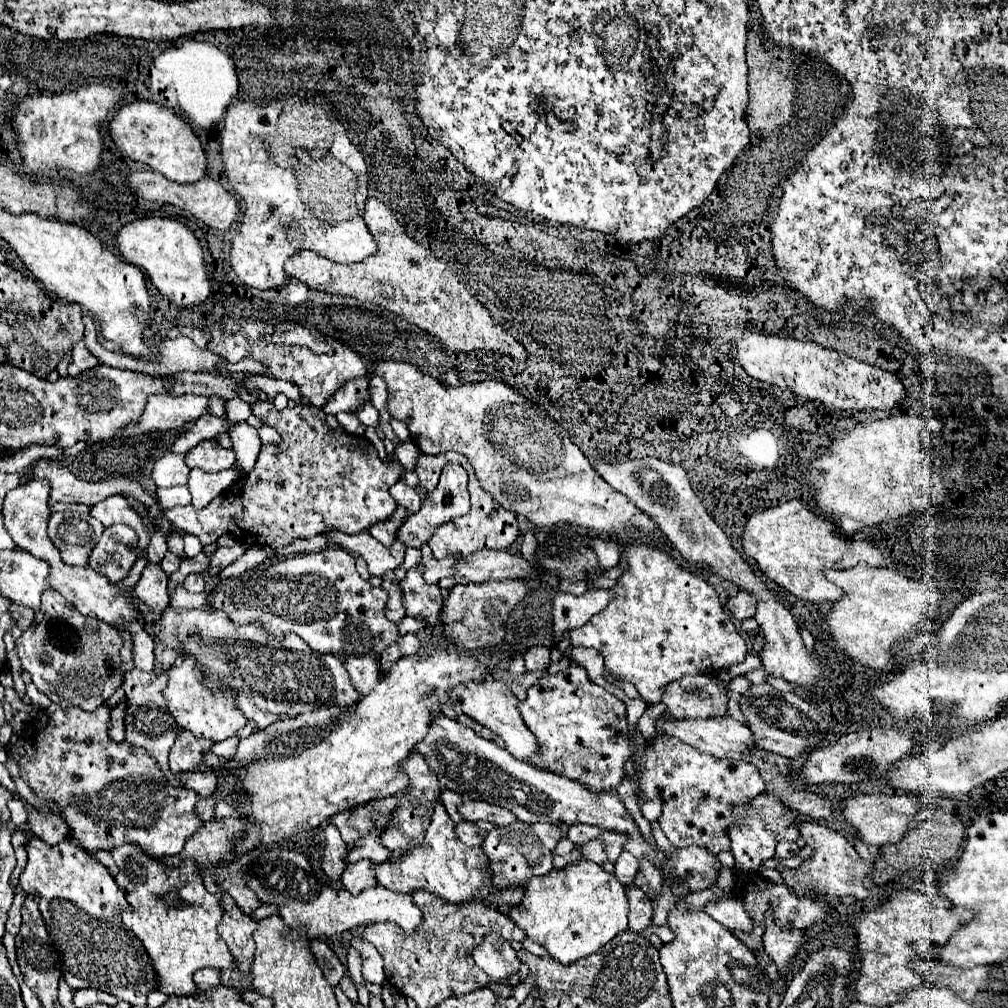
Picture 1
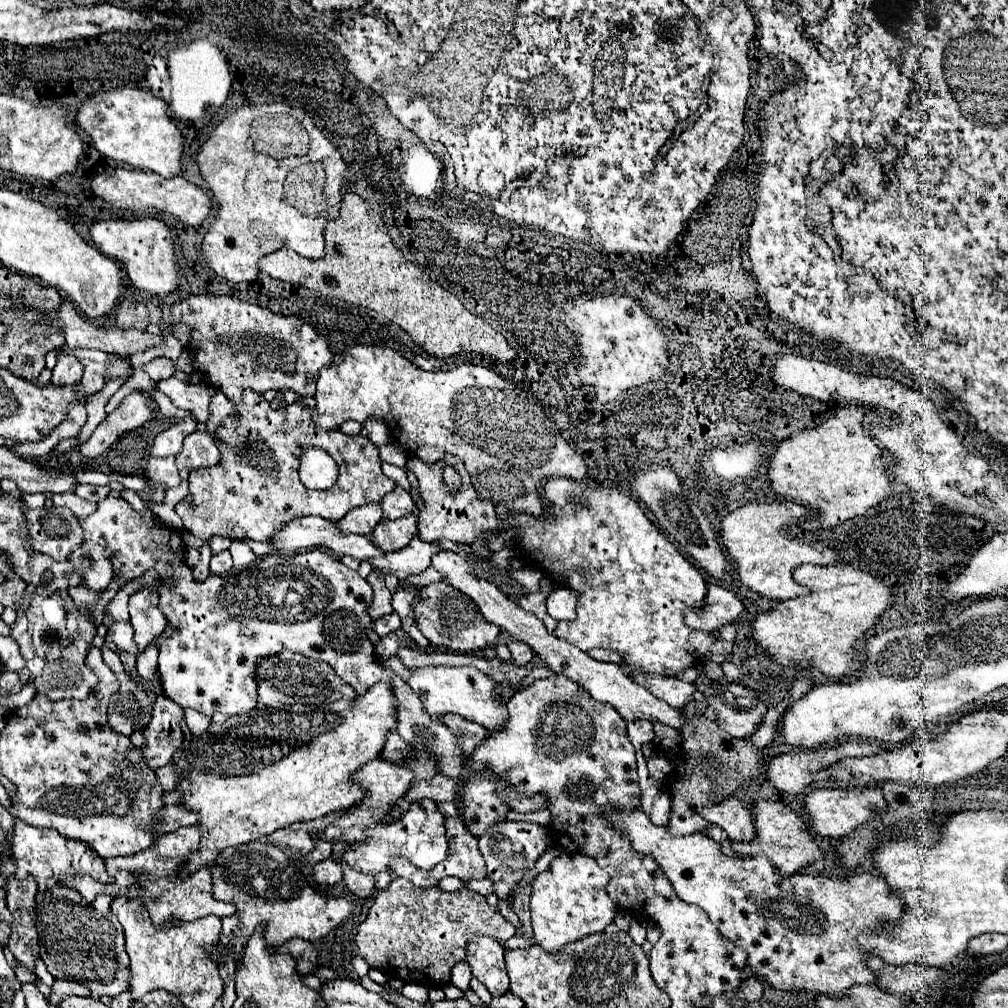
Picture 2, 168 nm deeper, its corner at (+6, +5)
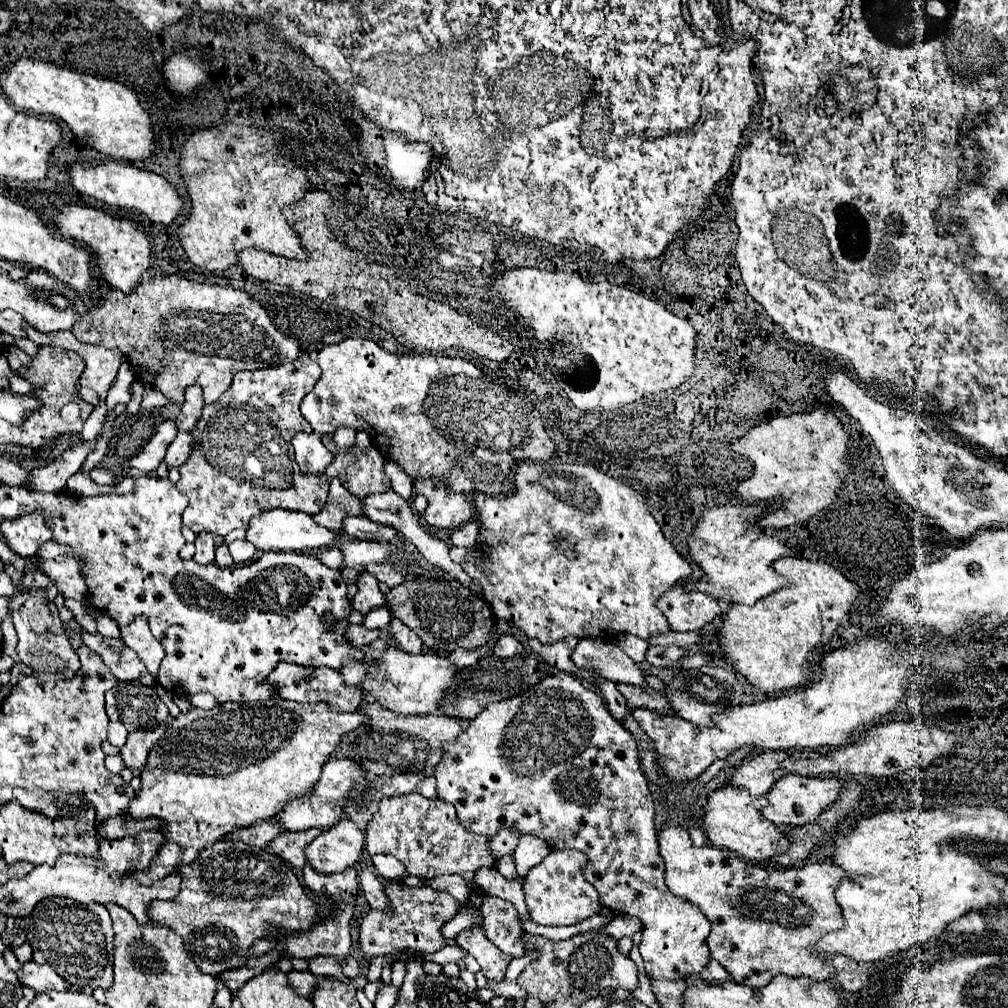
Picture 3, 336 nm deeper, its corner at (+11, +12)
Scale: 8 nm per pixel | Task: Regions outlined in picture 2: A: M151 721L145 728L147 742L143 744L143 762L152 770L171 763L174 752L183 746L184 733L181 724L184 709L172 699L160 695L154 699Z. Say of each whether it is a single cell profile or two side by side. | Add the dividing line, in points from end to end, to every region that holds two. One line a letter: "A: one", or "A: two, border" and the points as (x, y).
A: one

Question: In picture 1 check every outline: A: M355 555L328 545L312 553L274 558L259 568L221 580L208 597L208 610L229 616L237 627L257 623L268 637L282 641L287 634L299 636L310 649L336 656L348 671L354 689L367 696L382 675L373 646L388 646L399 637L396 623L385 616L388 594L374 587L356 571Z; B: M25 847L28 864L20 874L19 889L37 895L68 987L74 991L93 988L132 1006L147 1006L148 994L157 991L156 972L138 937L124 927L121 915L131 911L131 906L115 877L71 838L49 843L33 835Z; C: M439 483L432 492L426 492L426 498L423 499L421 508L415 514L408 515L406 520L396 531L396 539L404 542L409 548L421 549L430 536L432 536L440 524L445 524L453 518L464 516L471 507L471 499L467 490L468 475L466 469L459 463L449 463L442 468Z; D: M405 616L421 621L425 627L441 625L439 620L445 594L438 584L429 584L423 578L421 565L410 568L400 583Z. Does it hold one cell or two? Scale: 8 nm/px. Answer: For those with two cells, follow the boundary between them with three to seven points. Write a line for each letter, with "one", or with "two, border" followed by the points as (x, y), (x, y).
A: one
B: one
C: one
D: one

